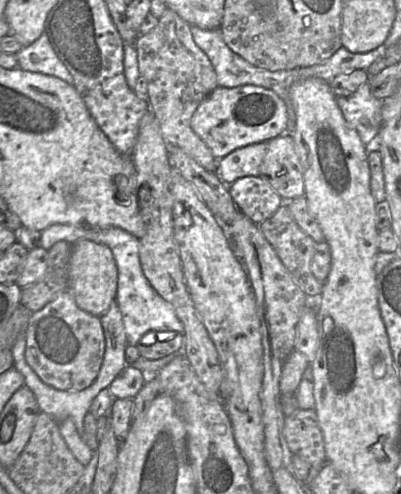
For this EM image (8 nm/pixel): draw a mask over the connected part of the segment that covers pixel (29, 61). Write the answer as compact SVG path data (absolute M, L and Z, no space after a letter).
M43 31L38 39L16 53L19 68L24 71L57 77L72 84L73 77L54 52L47 34Z

